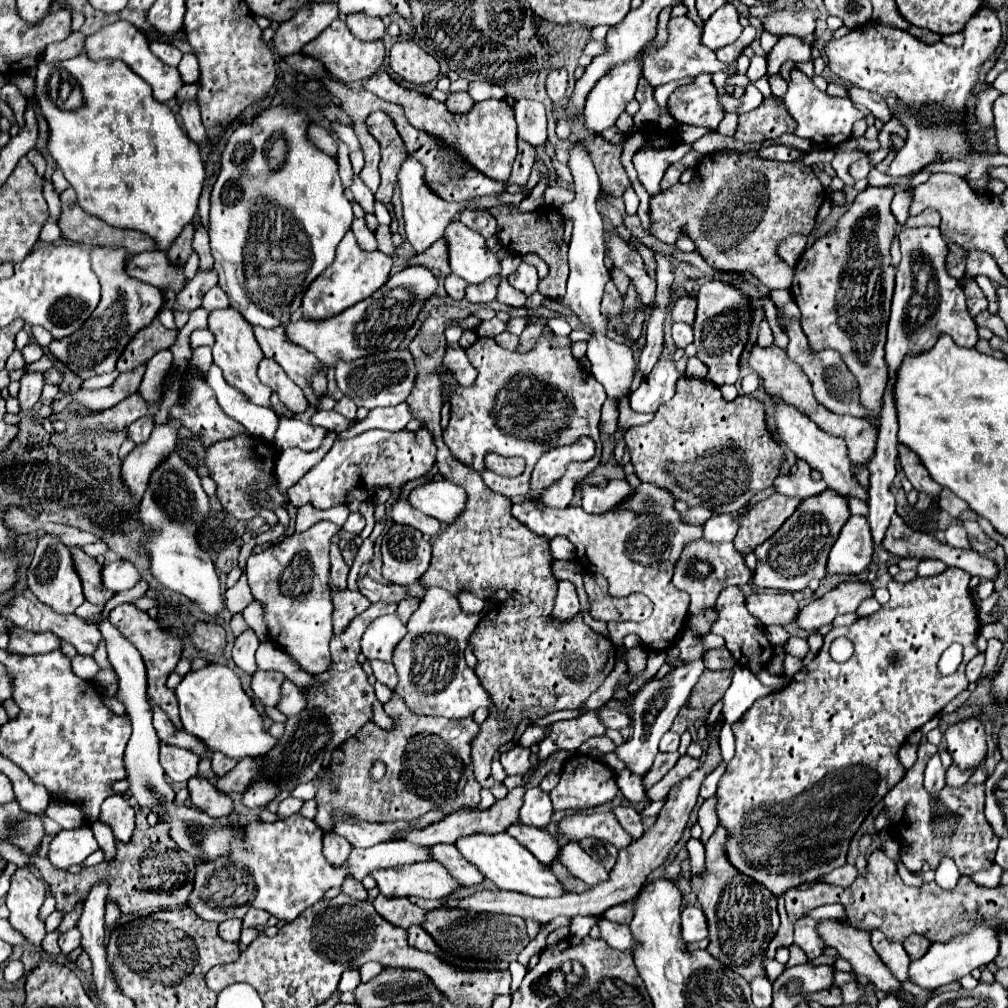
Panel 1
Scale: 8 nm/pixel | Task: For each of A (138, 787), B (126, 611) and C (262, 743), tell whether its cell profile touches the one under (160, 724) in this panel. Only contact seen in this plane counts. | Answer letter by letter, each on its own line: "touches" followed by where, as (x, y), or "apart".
A: touches (152, 723)
B: touches (166, 714)
C: touches (197, 739)

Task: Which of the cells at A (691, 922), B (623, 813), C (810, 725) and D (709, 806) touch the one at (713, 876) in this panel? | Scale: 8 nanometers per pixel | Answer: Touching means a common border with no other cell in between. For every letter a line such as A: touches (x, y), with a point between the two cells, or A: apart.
A: touches (706, 919)
B: apart
C: touches (737, 868)
D: touches (712, 835)

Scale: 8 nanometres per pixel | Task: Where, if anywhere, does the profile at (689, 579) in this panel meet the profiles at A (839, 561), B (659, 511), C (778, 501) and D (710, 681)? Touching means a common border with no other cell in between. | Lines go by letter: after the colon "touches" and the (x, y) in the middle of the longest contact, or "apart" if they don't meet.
A: apart
B: touches (673, 572)
C: touches (737, 550)
D: apart

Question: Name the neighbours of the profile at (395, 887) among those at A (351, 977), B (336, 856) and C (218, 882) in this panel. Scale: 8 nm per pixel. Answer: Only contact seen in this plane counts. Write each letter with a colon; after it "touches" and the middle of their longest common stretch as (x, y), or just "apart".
A: apart
B: apart
C: touches (401, 865)

